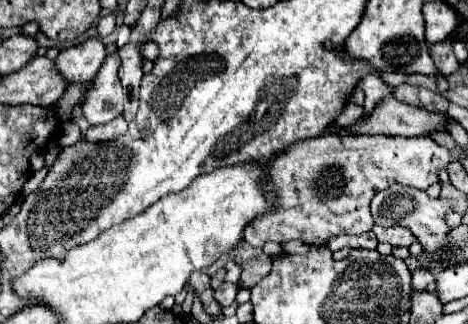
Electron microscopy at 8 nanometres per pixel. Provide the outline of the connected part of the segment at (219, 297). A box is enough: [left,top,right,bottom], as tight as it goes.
[215,282,237,306]

